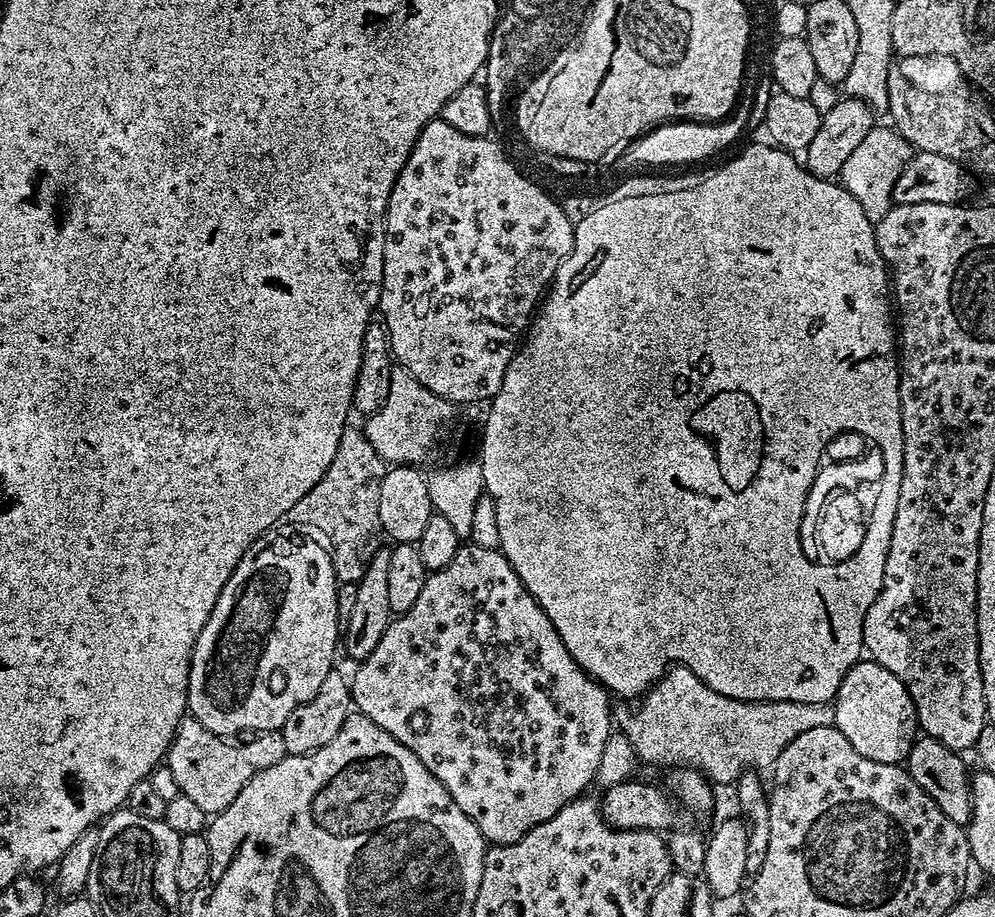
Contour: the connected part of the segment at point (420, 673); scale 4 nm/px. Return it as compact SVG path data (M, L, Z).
M471 542L461 543L460 549L447 566L431 573L422 586L422 594L418 594L418 602L410 606L408 612L399 613L388 621L388 628L382 634L378 646L374 646L371 654L359 665L360 668L350 680L352 699L359 715L368 716L382 730L386 730L402 746L406 746L422 763L444 783L444 788L458 802L458 806L478 826L485 841L493 845L513 844L521 840L532 829L532 786L544 786L544 780L560 780L568 778L568 797L575 800L585 791L588 783L596 780L598 761L602 758L602 746L606 746L606 738L610 735L608 728L609 693L603 684L592 679L581 668L580 663L569 654L562 638L557 632L549 631L548 636L500 636L500 628L508 632L515 622L512 604L516 608L524 607L528 612L536 612L538 605L525 588L518 574L508 565L503 552L493 548L483 548Z

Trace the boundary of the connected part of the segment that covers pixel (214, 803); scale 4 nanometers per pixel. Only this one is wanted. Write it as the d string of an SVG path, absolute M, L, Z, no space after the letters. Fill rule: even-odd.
M181 720L166 757L166 766L174 774L174 780L180 788L179 795L191 798L198 806L202 806L204 812L221 812L230 806L230 802L234 802L234 798L238 798L238 794L242 794L242 786L246 786L250 778L288 755L286 742L279 730L261 732L245 740L248 740L245 744L232 744L236 742L215 736L197 720Z

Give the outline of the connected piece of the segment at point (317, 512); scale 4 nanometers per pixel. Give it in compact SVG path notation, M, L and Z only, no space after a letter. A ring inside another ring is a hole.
M345 427L334 462L330 462L318 486L314 486L310 494L298 498L288 511L287 519L291 523L319 534L330 544L332 540L332 565L340 584L356 585L376 553L376 536L381 535L378 502L385 471L386 463L367 440L366 432L359 427Z

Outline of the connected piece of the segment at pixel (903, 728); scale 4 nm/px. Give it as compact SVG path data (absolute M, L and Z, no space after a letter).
M871 658L857 660L838 686L834 709L834 727L846 736L846 742L850 742L862 758L887 764L907 761L908 751L918 736L916 711L906 686L902 686L886 666Z

